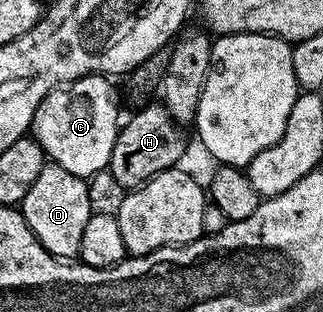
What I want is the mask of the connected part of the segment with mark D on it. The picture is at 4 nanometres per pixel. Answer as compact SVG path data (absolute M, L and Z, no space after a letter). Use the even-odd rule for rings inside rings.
M46 163L26 191L26 199L18 208L24 214L30 231L34 231L36 241L50 251L50 255L61 259L76 259L80 256L82 234L86 231L86 223L90 223L94 212L92 197L88 194L89 182L78 175L70 175L66 167L55 163Z

